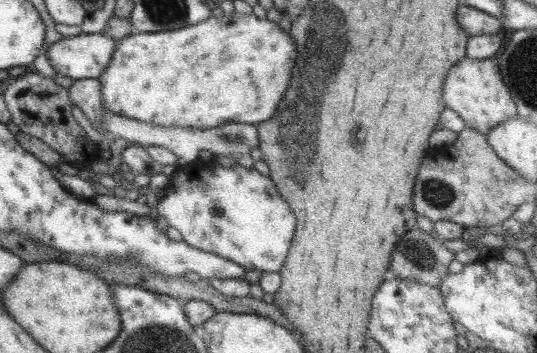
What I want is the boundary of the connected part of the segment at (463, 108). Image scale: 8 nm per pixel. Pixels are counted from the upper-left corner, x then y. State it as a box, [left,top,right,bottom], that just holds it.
[443,57,516,134]

